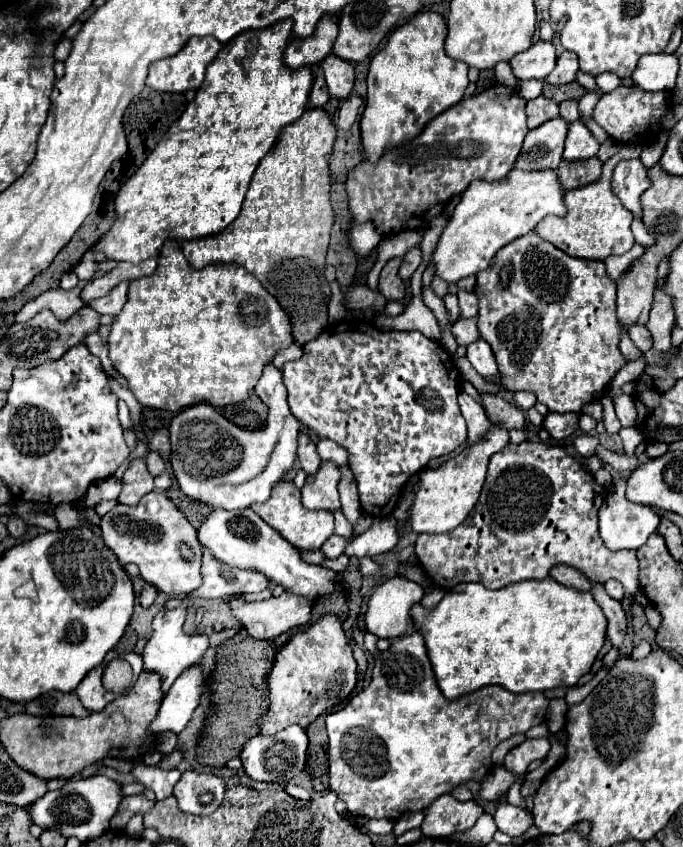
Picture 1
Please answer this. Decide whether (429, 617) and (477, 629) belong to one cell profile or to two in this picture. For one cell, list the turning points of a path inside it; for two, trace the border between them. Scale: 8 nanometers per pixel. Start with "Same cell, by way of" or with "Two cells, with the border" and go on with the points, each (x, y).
Same cell, by way of (434, 628), (451, 629)

